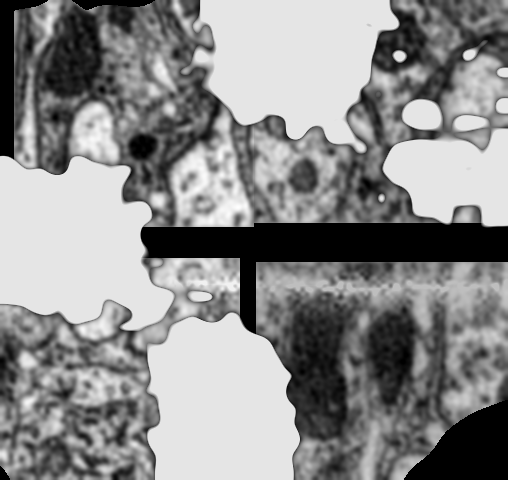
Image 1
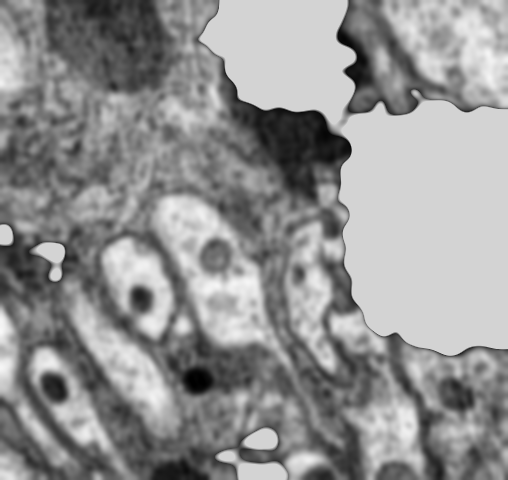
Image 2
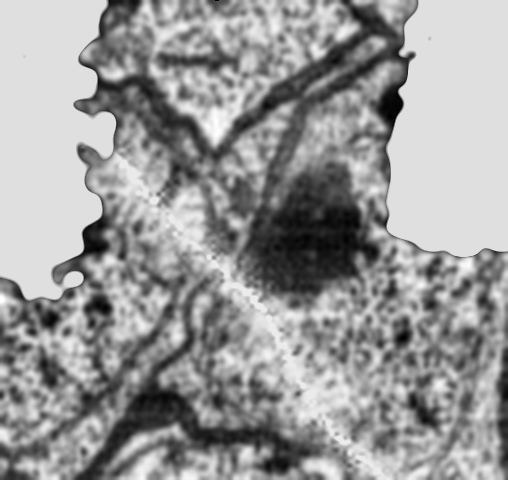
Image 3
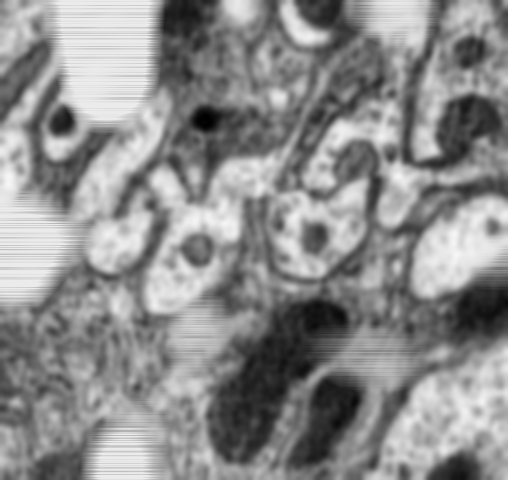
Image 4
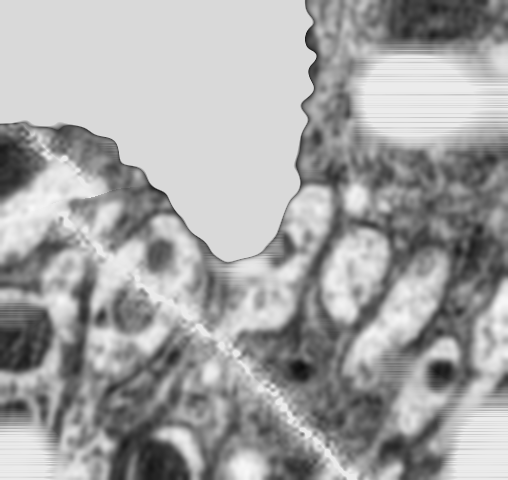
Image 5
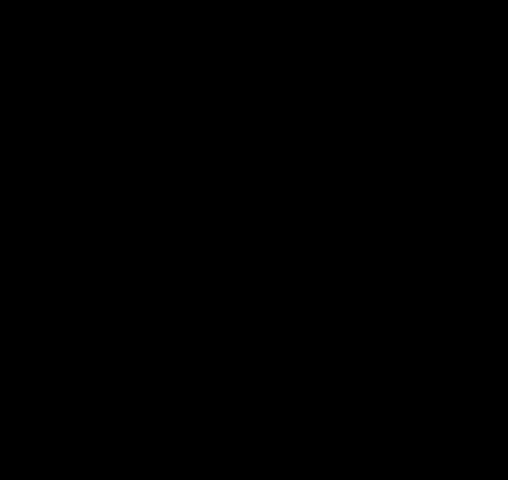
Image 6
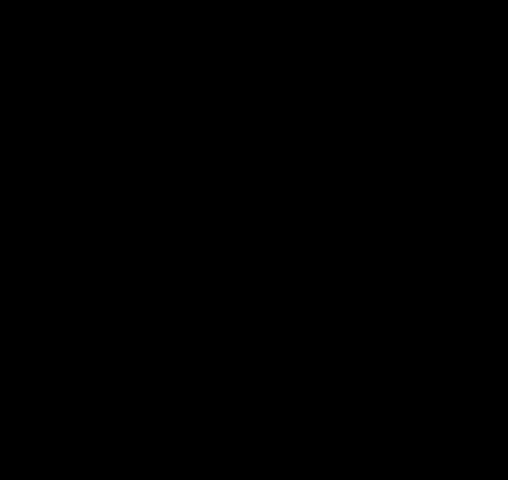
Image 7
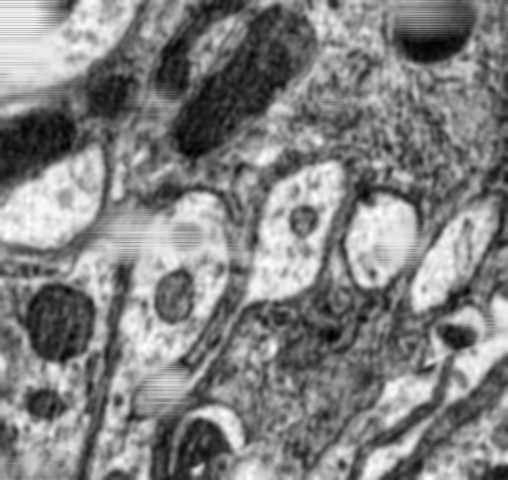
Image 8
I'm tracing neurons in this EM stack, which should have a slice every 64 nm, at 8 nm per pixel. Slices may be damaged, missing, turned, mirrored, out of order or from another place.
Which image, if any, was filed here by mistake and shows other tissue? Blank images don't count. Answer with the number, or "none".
3

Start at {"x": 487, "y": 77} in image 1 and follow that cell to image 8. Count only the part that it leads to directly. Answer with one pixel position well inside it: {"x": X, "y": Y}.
{"x": 47, "y": 211}

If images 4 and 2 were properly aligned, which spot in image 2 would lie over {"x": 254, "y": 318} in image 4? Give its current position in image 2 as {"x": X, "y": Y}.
{"x": 271, "y": 183}

